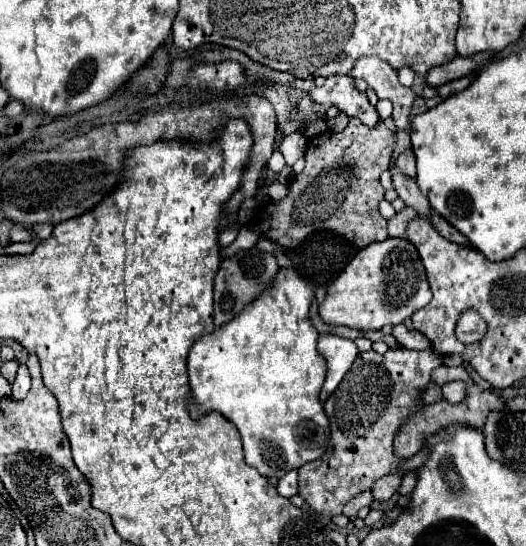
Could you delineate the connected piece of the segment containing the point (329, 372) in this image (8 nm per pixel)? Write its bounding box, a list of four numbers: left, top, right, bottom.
[318,334,358,402]

